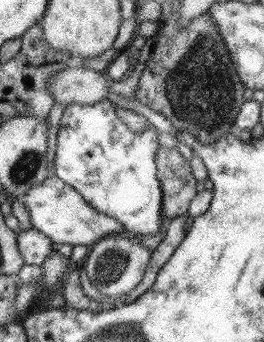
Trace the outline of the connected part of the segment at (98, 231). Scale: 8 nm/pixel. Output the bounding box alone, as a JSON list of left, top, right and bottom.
[21,176,126,245]

